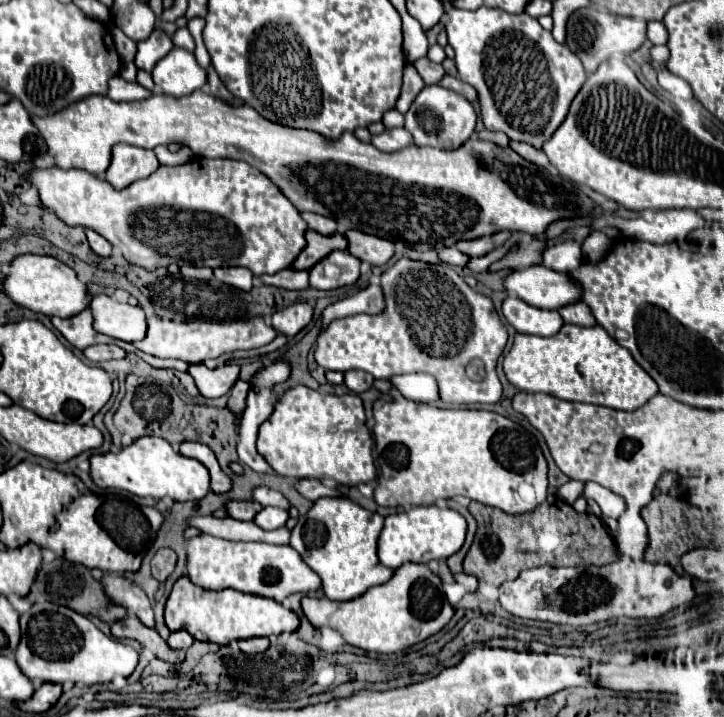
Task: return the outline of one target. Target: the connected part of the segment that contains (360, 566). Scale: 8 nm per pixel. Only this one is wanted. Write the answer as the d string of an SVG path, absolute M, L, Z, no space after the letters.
M324 497L324 499L318 499L304 517L298 519L296 527L292 529L290 545L300 553L304 563L320 575L324 595L330 601L352 601L364 595L364 591L368 591L370 587L386 583L394 575L394 571L384 567L376 555L376 543L378 543L382 527L384 527L384 517L380 517L378 513L372 513L344 497L336 497L336 499Z

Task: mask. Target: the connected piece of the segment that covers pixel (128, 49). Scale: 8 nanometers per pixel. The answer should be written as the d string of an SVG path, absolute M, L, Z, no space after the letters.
M116 25L110 27L110 33L114 37L114 47L120 55L122 61L134 61L134 55L136 55L136 43L132 39L128 39Z

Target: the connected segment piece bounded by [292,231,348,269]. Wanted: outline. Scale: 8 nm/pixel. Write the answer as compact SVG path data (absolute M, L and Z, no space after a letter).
M306 231L306 249L298 255L294 261L294 269L310 269L314 267L320 259L324 259L328 253L336 249L348 249L348 239L344 239L342 233L338 235L320 235L316 231Z

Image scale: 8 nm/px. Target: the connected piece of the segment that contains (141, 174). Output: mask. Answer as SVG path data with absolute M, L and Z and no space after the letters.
M128 143L114 145L112 149L112 161L104 173L104 179L114 189L124 189L138 179L146 179L160 167L154 151L150 149L140 149Z

